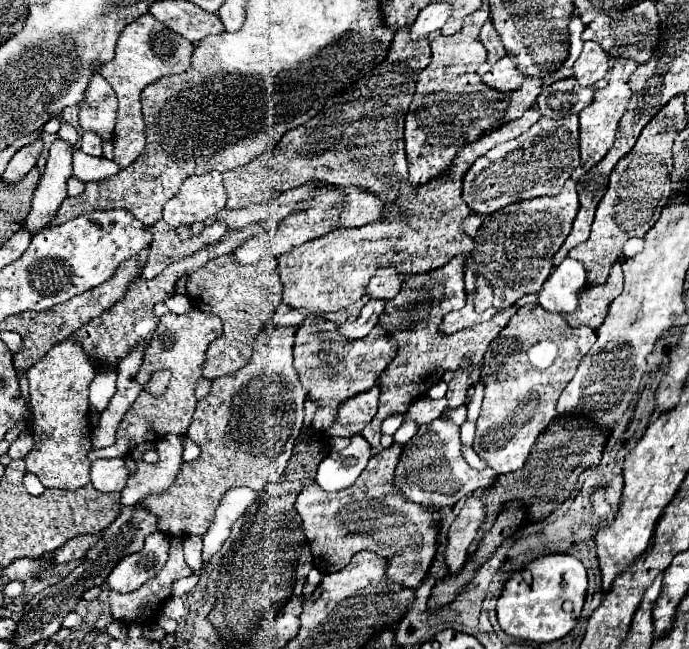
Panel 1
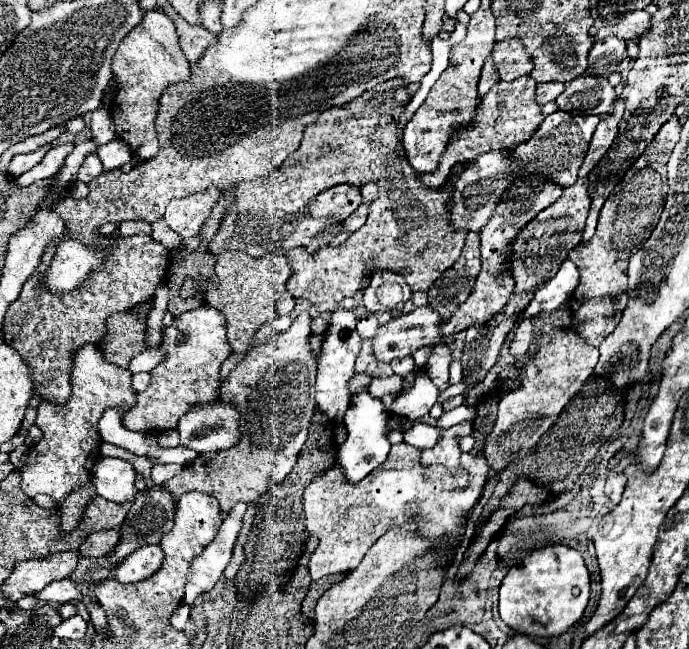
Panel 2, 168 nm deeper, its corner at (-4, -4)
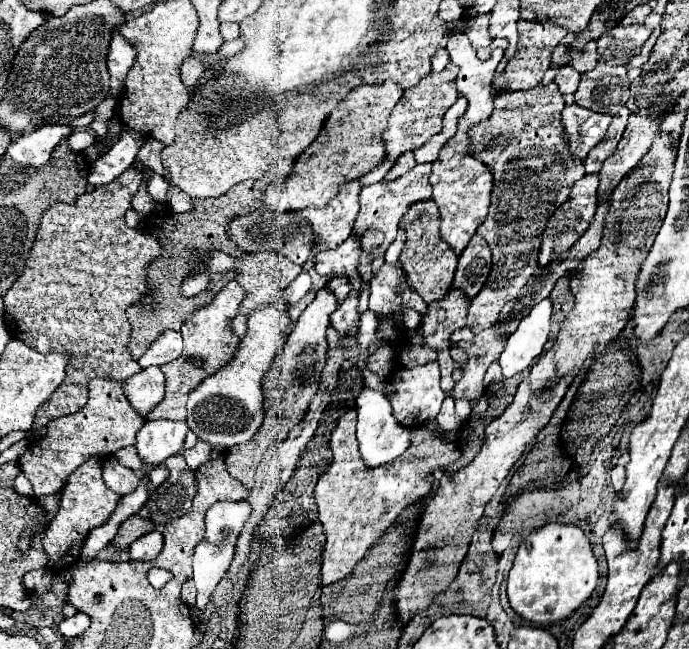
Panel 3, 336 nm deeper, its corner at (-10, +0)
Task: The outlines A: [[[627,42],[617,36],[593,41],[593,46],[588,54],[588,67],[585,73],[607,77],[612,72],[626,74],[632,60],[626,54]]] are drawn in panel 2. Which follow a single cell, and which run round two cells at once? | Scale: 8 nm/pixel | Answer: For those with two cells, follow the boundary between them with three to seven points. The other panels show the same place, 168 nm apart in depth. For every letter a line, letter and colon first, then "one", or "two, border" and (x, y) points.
A: one

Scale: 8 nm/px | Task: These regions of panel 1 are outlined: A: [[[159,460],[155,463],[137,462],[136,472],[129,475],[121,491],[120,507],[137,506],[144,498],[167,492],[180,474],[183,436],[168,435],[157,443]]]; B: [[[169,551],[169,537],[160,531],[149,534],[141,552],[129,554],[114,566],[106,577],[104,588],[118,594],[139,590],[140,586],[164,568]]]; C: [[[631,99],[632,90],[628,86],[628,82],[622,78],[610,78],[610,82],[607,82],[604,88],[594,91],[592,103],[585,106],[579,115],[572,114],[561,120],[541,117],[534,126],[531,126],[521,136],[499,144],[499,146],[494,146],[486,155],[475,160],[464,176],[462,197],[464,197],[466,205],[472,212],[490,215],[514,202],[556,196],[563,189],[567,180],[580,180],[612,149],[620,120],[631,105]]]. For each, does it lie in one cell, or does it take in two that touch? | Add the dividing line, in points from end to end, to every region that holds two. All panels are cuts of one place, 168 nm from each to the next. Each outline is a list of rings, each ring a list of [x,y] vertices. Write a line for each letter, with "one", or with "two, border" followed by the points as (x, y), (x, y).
A: one
B: one
C: two, border (579, 115), (578, 150), (580, 163), (571, 172), (571, 178)

